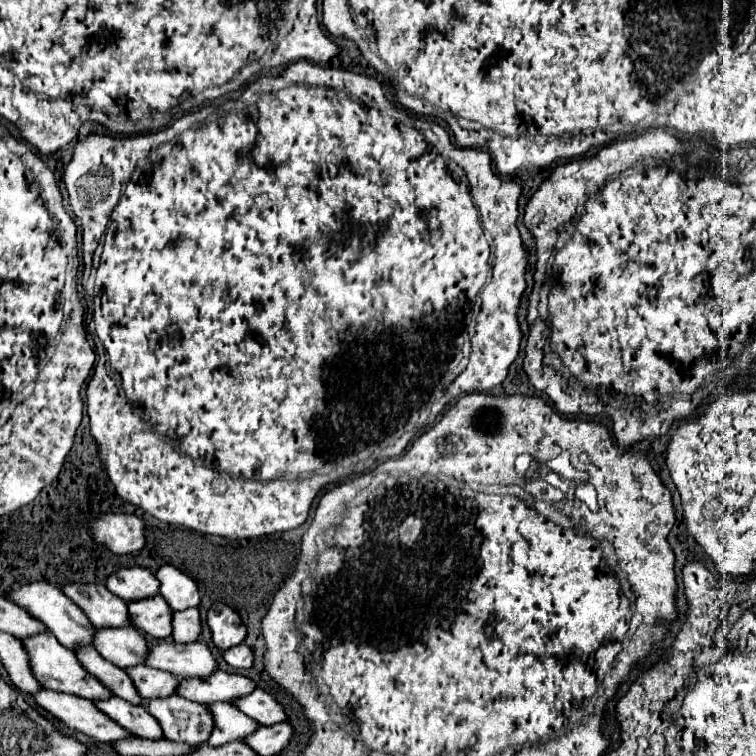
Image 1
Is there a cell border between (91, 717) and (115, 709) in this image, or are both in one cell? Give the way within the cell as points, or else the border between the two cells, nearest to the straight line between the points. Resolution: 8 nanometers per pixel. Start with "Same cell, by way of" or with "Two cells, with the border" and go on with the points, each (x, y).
Two cells, with the border (94, 701), (95, 708), (104, 712), (105, 716), (111, 718), (121, 728), (128, 730), (132, 736)

